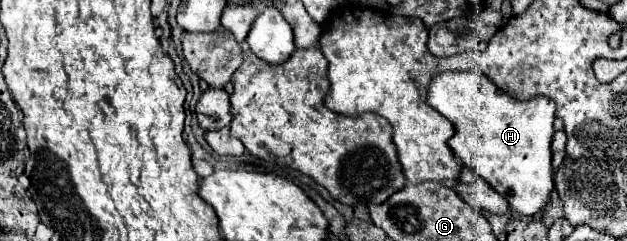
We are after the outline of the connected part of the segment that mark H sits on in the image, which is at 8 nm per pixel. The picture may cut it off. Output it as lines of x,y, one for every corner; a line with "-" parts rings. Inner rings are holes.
448,71
432,79
428,103
454,125
456,133
448,139
454,157
472,167
500,193
512,211
534,217
546,207
554,189
550,143
556,107
550,99
534,97
518,101
498,89
480,71

